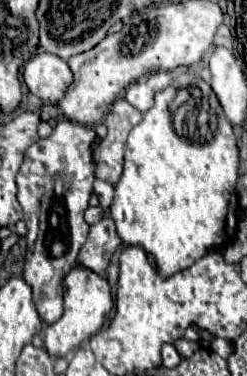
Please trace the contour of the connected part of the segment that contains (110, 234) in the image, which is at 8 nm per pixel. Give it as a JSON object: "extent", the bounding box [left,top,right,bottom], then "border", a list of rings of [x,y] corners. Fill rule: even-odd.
{"extent":[77,215,121,273],"border":[[[105,215],[99,223],[91,225],[87,243],[81,247],[77,263],[95,273],[103,273],[119,245],[121,237],[115,231],[115,223],[109,215]]]}

